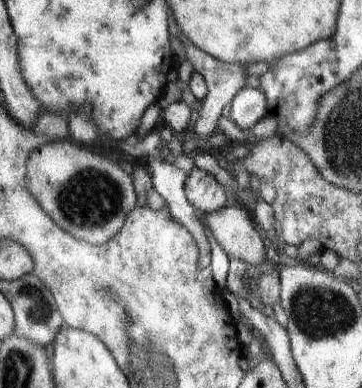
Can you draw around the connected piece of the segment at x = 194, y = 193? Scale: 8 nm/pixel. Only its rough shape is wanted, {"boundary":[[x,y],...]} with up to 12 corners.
{"boundary":[[192,168],[184,182],[188,202],[202,213],[231,203],[218,180]]}

